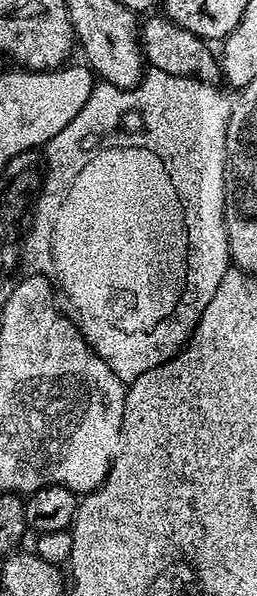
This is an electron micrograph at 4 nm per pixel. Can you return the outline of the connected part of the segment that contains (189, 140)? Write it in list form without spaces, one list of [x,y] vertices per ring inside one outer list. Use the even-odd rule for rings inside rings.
[[[149,69],[142,76],[141,82],[133,89],[120,89],[114,85],[104,83],[94,84],[91,91],[91,99],[87,99],[87,103],[83,103],[83,111],[79,111],[79,115],[75,115],[75,119],[71,119],[71,123],[67,123],[67,127],[63,127],[63,131],[59,131],[59,135],[55,135],[55,139],[51,139],[48,145],[43,149],[43,161],[47,166],[47,172],[43,177],[43,184],[40,193],[35,198],[35,208],[31,213],[31,224],[27,229],[27,236],[23,241],[23,253],[33,265],[38,265],[40,272],[45,275],[51,275],[51,280],[58,290],[65,292],[65,297],[69,300],[71,316],[77,323],[77,330],[83,335],[83,339],[95,351],[95,355],[99,355],[99,359],[103,359],[103,363],[107,363],[107,367],[111,367],[111,371],[115,371],[115,375],[119,375],[119,379],[126,383],[139,379],[139,375],[143,375],[143,371],[151,371],[155,367],[159,367],[163,363],[170,361],[174,355],[184,349],[188,343],[190,335],[193,334],[193,328],[201,322],[203,311],[207,307],[207,303],[211,303],[211,299],[215,295],[215,291],[219,287],[219,283],[223,279],[225,272],[231,267],[231,258],[229,256],[229,236],[225,230],[225,136],[227,135],[227,127],[229,126],[229,110],[231,108],[230,98],[225,98],[223,94],[214,84],[200,81],[198,77],[184,77],[183,75],[167,75],[167,71],[159,71],[158,69]]]

